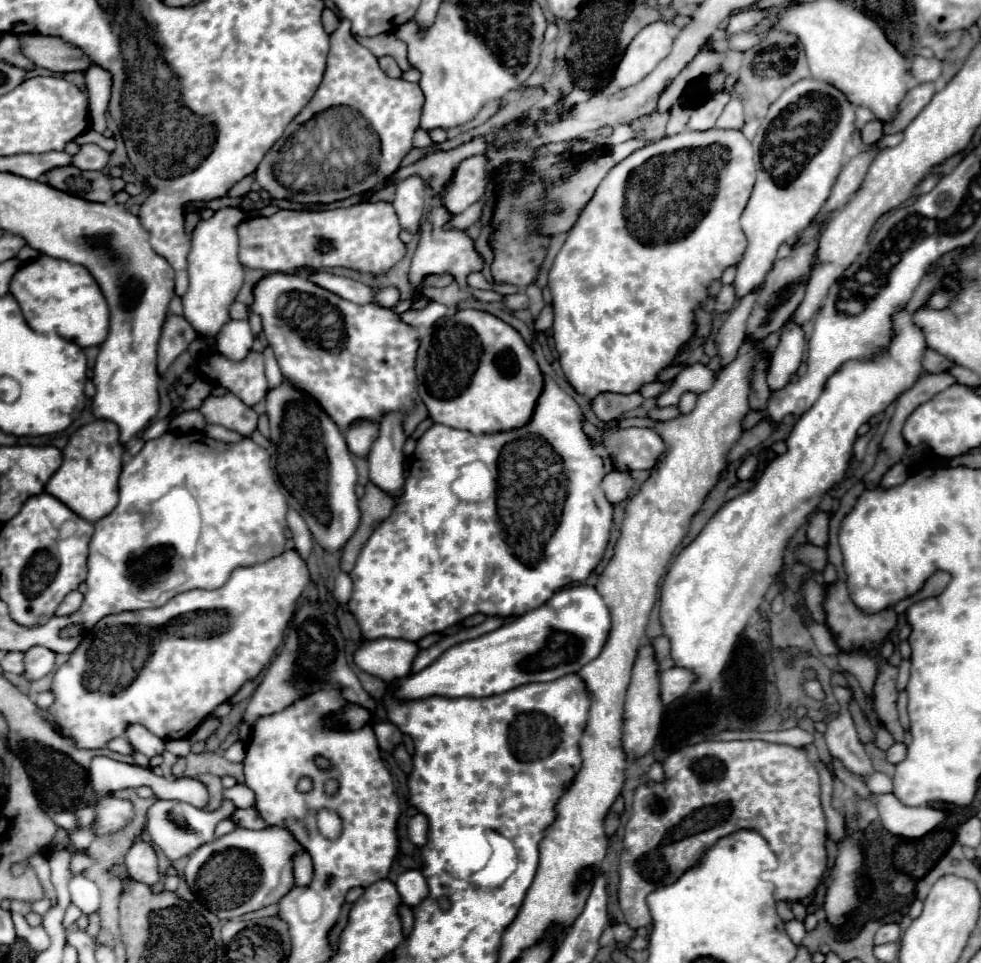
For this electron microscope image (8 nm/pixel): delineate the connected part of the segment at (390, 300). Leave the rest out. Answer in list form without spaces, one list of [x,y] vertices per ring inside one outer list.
[[[383,289],[377,293],[377,301],[385,307],[393,307],[395,303],[399,303],[399,291],[397,289],[387,289],[387,291]]]

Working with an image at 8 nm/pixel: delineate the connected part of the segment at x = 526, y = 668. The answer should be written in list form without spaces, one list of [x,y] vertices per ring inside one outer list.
[[[591,585],[567,587],[515,621],[447,649],[427,669],[393,681],[393,693],[405,701],[431,695],[489,697],[533,681],[555,681],[599,657],[609,631],[611,615],[597,589]]]

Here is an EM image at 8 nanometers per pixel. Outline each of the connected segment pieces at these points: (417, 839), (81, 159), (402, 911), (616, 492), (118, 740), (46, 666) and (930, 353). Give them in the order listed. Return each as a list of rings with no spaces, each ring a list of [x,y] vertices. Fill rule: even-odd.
[[[415,815],[415,817],[411,817],[407,829],[409,829],[409,839],[411,839],[415,845],[423,847],[423,845],[427,843],[427,817],[425,817],[425,815]]]
[[[83,145],[81,151],[73,157],[73,165],[83,171],[103,171],[109,165],[111,153],[97,145]]]
[[[401,904],[399,906],[399,915],[402,921],[403,934],[405,937],[407,937],[412,931],[414,924],[412,908],[405,904]]]
[[[611,471],[603,479],[603,491],[611,503],[621,503],[629,499],[633,489],[633,477],[627,471]]]
[[[115,737],[115,739],[111,739],[111,741],[107,743],[107,749],[117,751],[117,753],[125,753],[125,755],[133,753],[133,747],[129,745],[129,741],[127,741],[125,737]]]
[[[31,647],[25,653],[25,677],[27,679],[41,679],[55,669],[55,653],[47,647]]]
[[[927,349],[925,357],[923,357],[923,367],[929,373],[941,373],[943,369],[953,369],[955,361],[941,355],[941,353],[937,353],[937,351],[933,351],[933,349]]]

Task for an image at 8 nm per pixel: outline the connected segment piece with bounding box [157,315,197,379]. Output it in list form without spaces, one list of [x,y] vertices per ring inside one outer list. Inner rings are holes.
[[[169,315],[165,325],[163,325],[163,333],[159,339],[159,357],[157,357],[157,373],[163,379],[167,367],[183,353],[187,351],[187,347],[197,339],[195,329],[187,323],[185,317],[177,317],[177,315]]]

